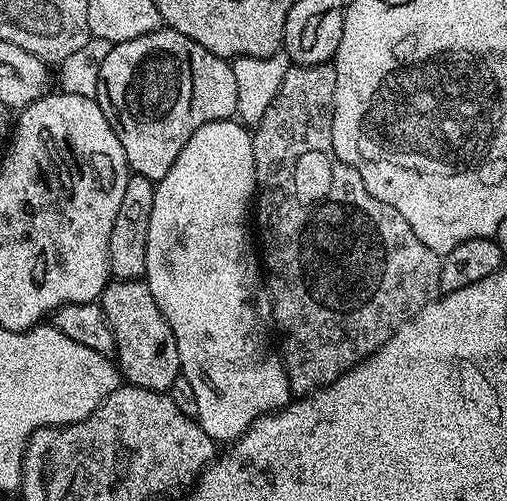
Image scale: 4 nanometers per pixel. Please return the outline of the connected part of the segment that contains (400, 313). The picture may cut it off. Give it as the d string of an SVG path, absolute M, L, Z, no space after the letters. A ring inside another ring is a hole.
M333 62L312 65L311 67L299 67L297 65L287 66L286 72L284 73L284 81L280 85L276 97L268 105L264 117L256 124L252 131L252 138L254 140L254 181L256 184L256 235L260 240L260 262L264 268L266 286L270 292L270 298L274 305L274 322L281 330L283 327L283 329L287 331L286 344L281 344L280 354L286 365L286 376L290 379L291 392L298 397L305 397L313 392L319 391L321 387L329 387L331 383L335 383L345 371L350 371L357 363L367 359L376 349L383 347L384 344L404 326L404 324L412 317L416 317L416 313L420 313L420 309L427 307L428 304L434 299L437 299L440 294L440 265L442 264L440 256L432 249L428 249L428 245L424 245L424 241L420 241L420 237L416 237L416 233L412 233L412 225L408 225L408 221L404 221L404 217L400 217L400 213L396 213L396 209L392 209L392 205L388 205L384 201L376 201L376 197L372 197L372 193L368 193L368 189L364 185L360 173L356 173L354 167L351 167L350 164L345 163L344 161L340 161L336 157L334 146L332 145L332 137L330 136L330 126L334 120L334 98L336 97L337 76L338 68Z

